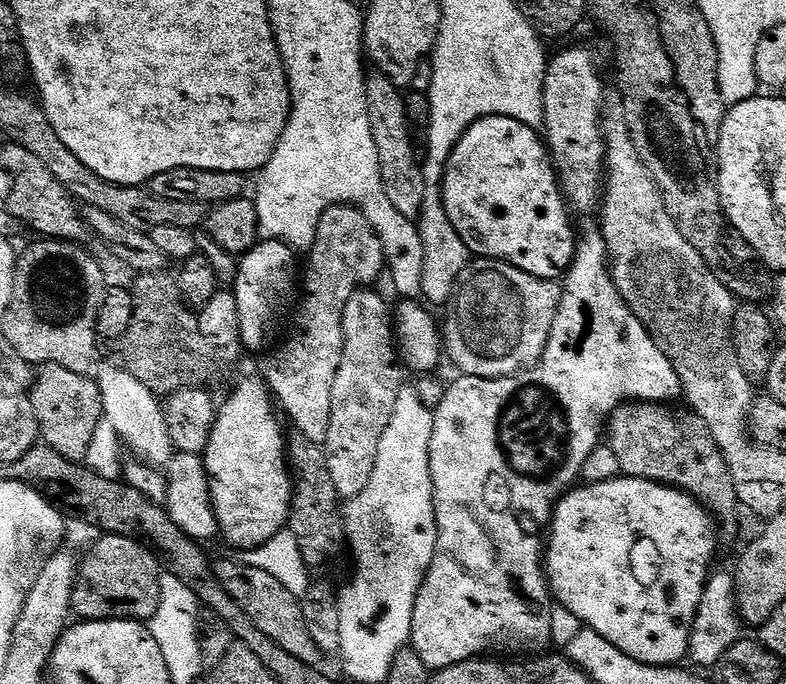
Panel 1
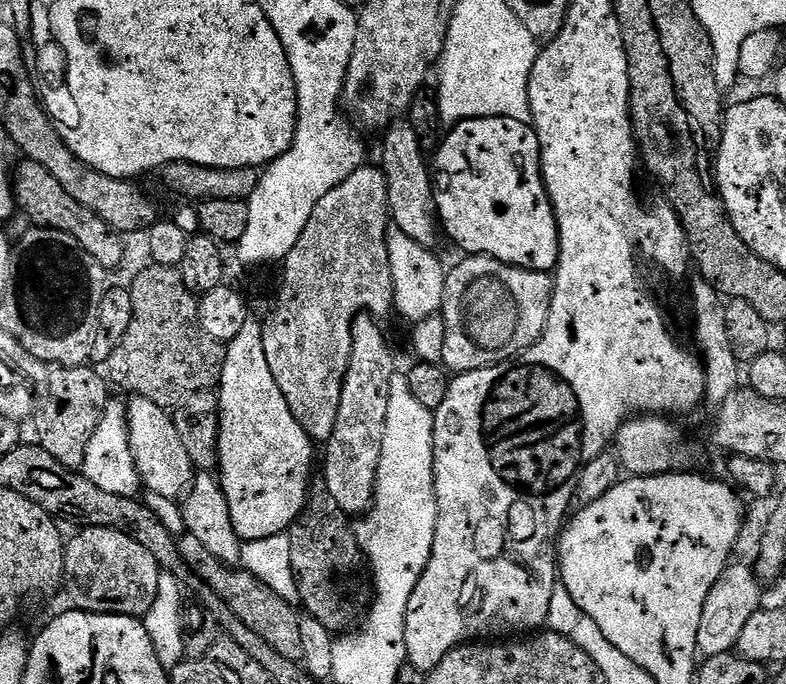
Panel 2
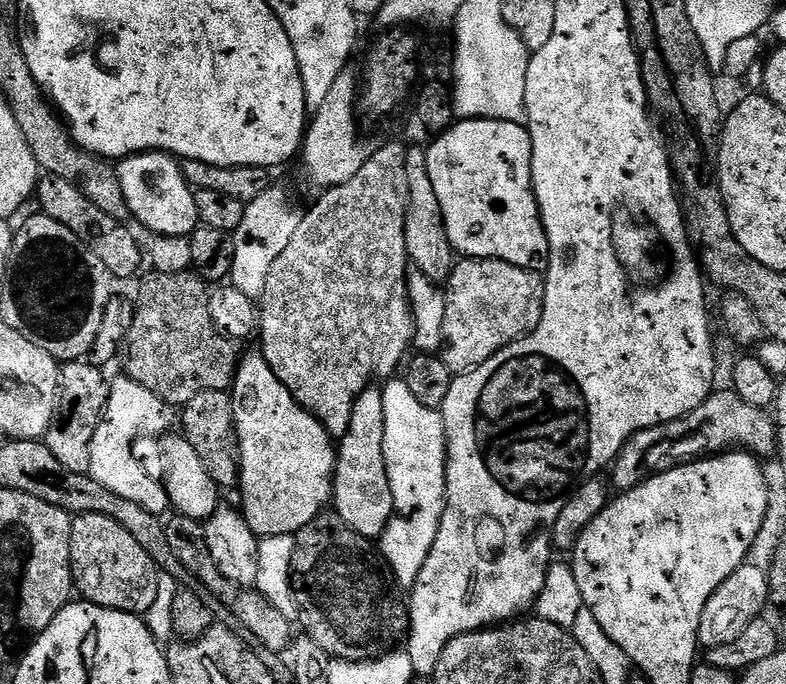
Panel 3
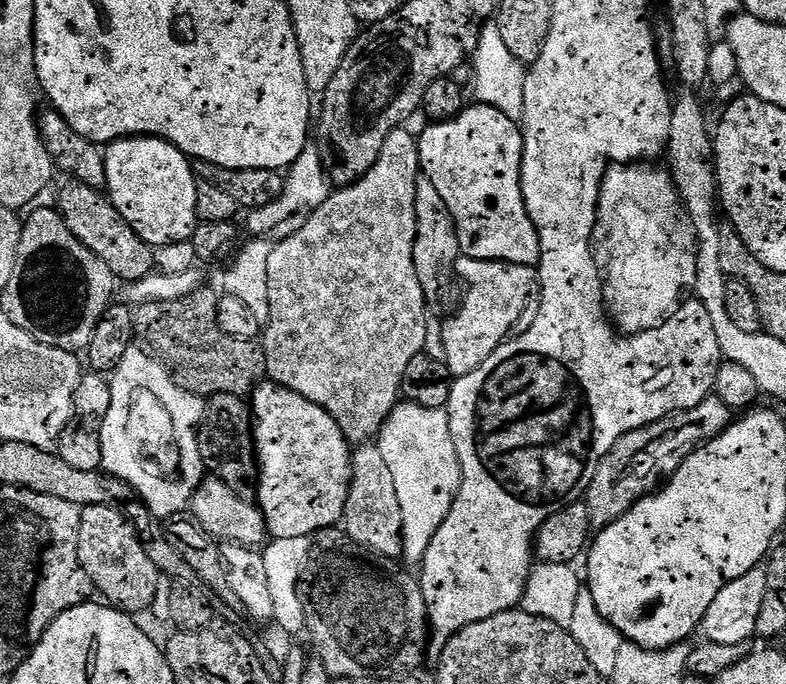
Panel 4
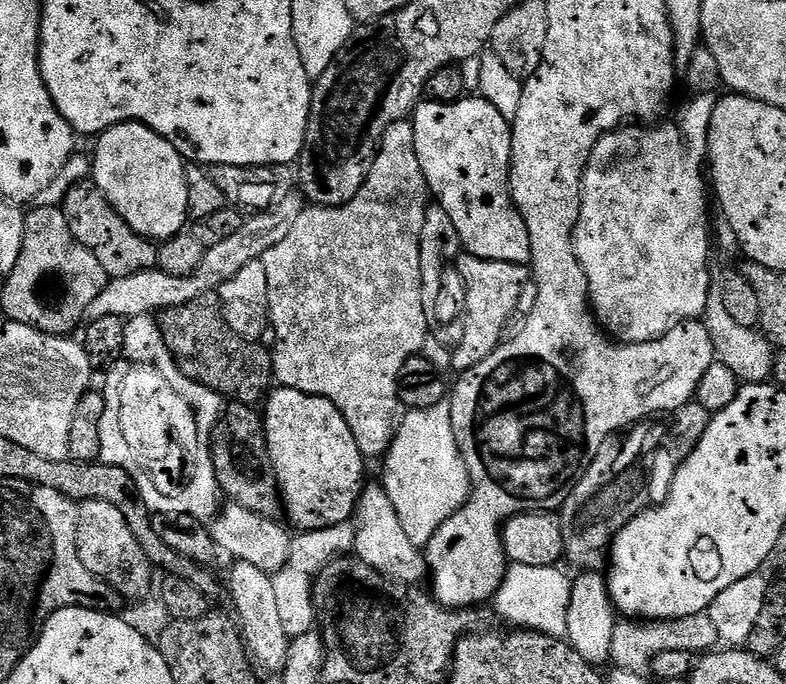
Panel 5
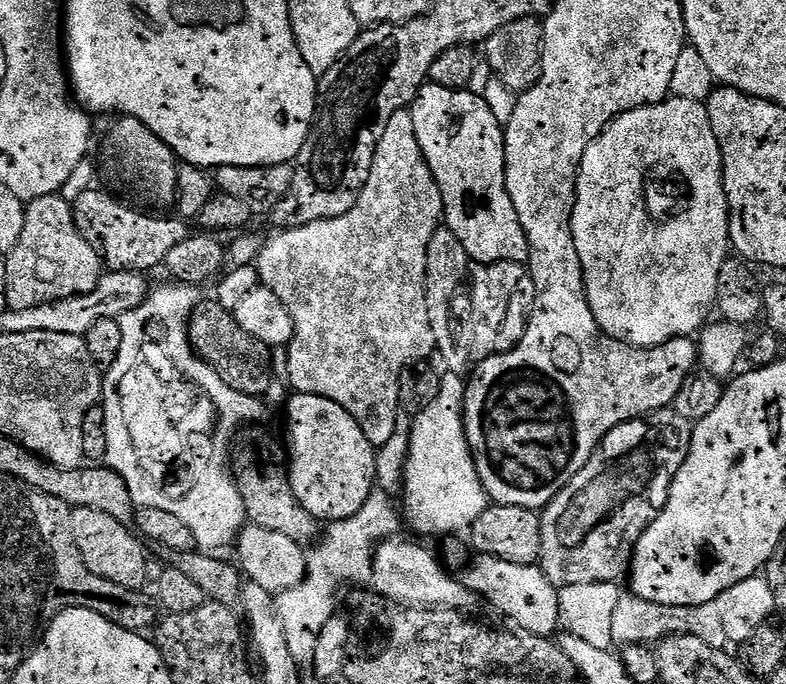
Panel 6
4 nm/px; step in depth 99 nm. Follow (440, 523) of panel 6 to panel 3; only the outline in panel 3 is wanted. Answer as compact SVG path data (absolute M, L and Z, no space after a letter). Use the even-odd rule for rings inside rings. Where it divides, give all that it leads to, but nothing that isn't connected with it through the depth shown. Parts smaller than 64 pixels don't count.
M392 378L382 388L382 414L386 418L386 434L384 435L384 457L386 458L386 474L390 478L390 490L394 498L395 510L386 526L383 536L379 537L378 548L386 561L387 567L396 578L401 589L410 590L416 585L418 574L422 574L422 566L426 566L426 558L434 546L434 538L438 538L438 526L444 513L446 498L446 466L448 465L448 443L444 433L444 418L437 409L422 406L414 394L410 394L410 386L402 378Z

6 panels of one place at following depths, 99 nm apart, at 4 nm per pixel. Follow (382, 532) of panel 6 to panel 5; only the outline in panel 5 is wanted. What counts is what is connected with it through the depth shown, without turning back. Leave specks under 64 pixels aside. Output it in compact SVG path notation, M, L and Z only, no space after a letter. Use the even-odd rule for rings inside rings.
M349 522L330 526L313 532L300 532L293 539L290 558L282 570L272 576L274 594L278 601L278 611L282 617L282 630L289 638L313 631L317 623L316 608L312 604L312 585L326 565L337 558L344 558L355 549L356 524Z

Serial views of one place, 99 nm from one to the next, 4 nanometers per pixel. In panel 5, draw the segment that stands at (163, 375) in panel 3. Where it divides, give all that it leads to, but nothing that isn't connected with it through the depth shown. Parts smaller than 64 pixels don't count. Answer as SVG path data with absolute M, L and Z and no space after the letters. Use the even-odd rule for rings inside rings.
M217 293L202 294L186 306L165 308L158 320L161 336L182 376L238 404L259 405L274 384L272 353L263 343L238 338L226 326L224 304Z

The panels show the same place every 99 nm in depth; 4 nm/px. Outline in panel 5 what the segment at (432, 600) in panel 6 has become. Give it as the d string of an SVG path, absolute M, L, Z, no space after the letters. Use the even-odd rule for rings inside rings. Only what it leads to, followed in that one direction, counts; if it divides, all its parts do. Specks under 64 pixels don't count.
M365 483L364 492L360 495L360 503L354 513L356 523L355 559L366 562L378 574L401 586L416 586L420 579L429 575L425 553L410 542L406 530L402 530L402 522L398 522L398 510L394 510L394 502L390 502L390 494L386 494L383 483Z

